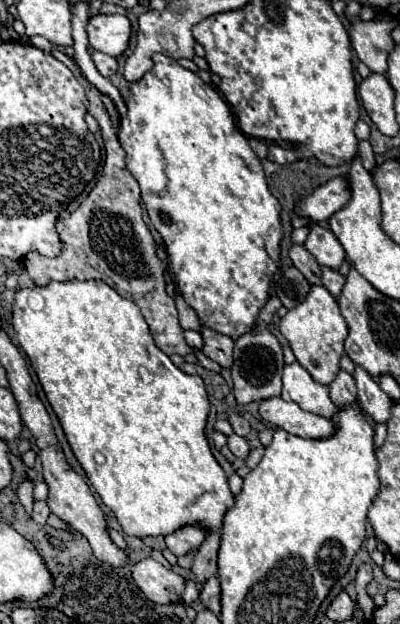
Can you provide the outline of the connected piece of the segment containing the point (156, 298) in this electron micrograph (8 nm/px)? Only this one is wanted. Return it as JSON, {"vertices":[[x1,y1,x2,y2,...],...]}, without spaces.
{"vertices":[[53,50,53,56,63,62,75,78,83,84,87,100,89,100,89,114,99,122,103,144,105,144,105,166,97,186,91,194,81,202,81,206,71,212,67,218,57,222,57,232,63,240,63,252,57,258,47,258,37,252,29,252,25,256,25,268,35,282,35,286,47,286,51,280,67,282,67,280,103,280,111,288,115,288,123,298,135,302,149,324,153,340,159,350,167,356,171,354,189,354,193,348,187,346,183,338,183,330,177,320,177,308,173,298,165,294,165,280,163,280,163,264,155,254,155,240,151,236,149,226,143,218,139,184,127,170,125,150,119,144,117,130,119,130,119,112,115,104,101,94,87,78,81,74,79,66,67,54]]}

